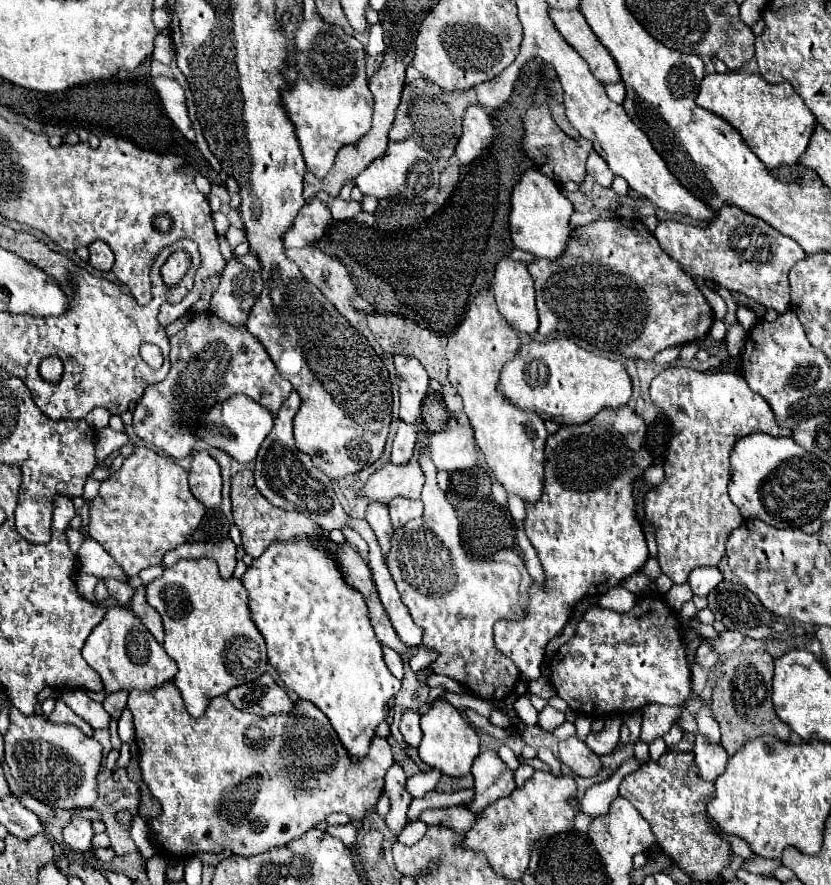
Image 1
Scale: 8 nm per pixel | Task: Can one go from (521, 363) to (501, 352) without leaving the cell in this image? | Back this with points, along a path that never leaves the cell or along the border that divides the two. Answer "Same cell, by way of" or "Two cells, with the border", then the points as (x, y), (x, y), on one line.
Two cells, with the border (523, 341), (515, 356), (503, 367), (498, 390), (515, 407), (534, 411), (544, 420)

